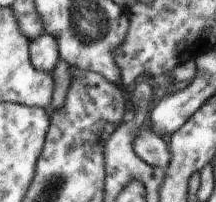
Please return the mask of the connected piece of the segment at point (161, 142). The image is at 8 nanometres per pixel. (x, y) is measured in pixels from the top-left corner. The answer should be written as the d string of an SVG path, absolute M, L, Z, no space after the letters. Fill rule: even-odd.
M148 127L140 128L132 140L134 151L146 164L167 168L171 160L168 140Z

